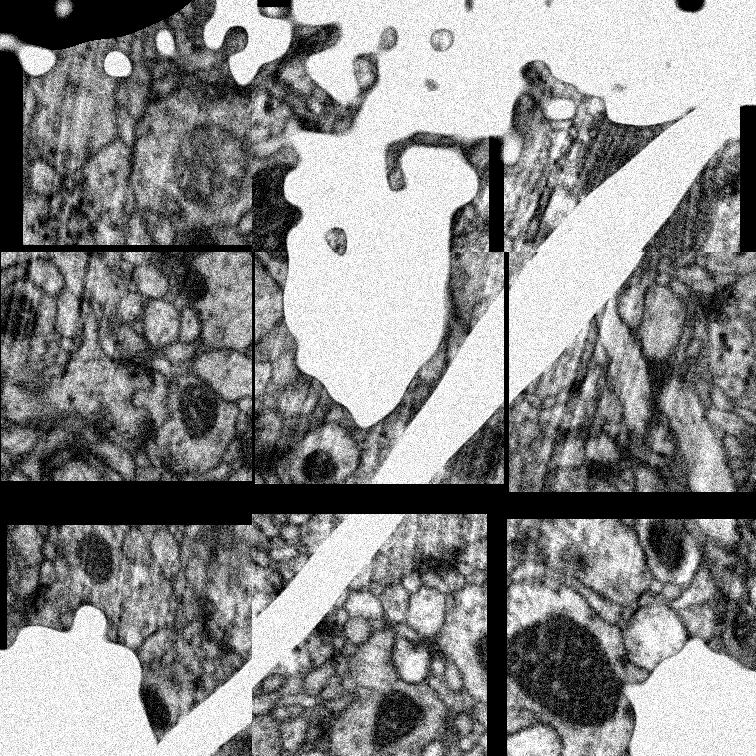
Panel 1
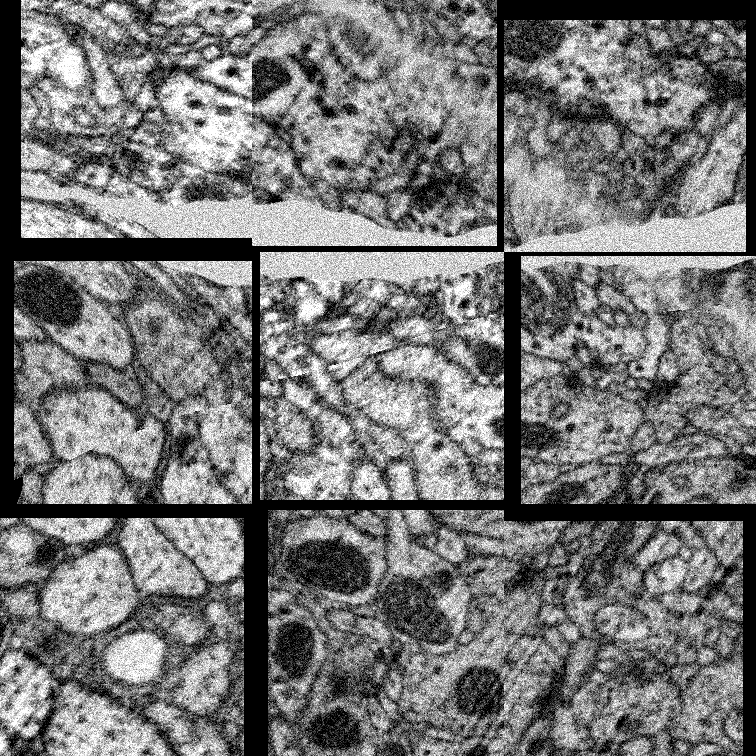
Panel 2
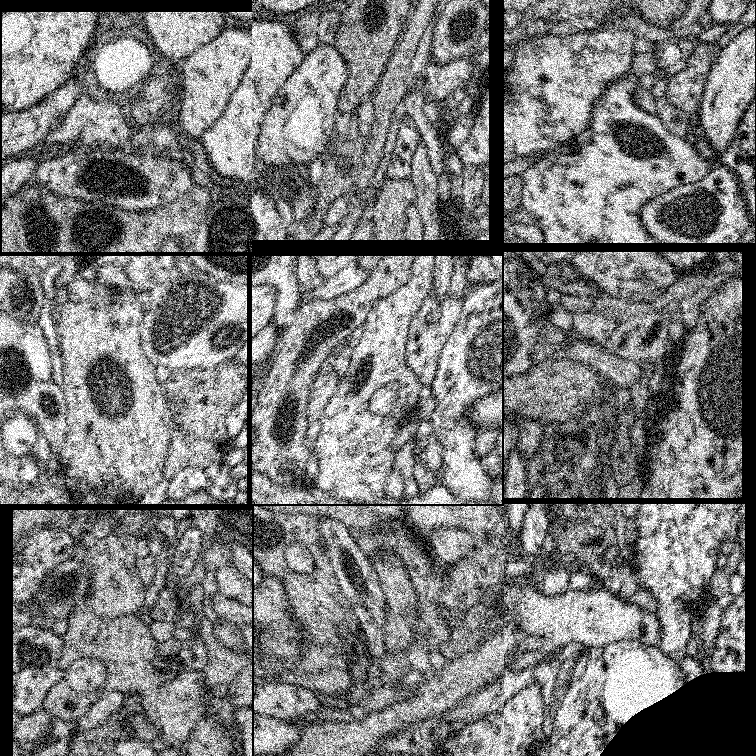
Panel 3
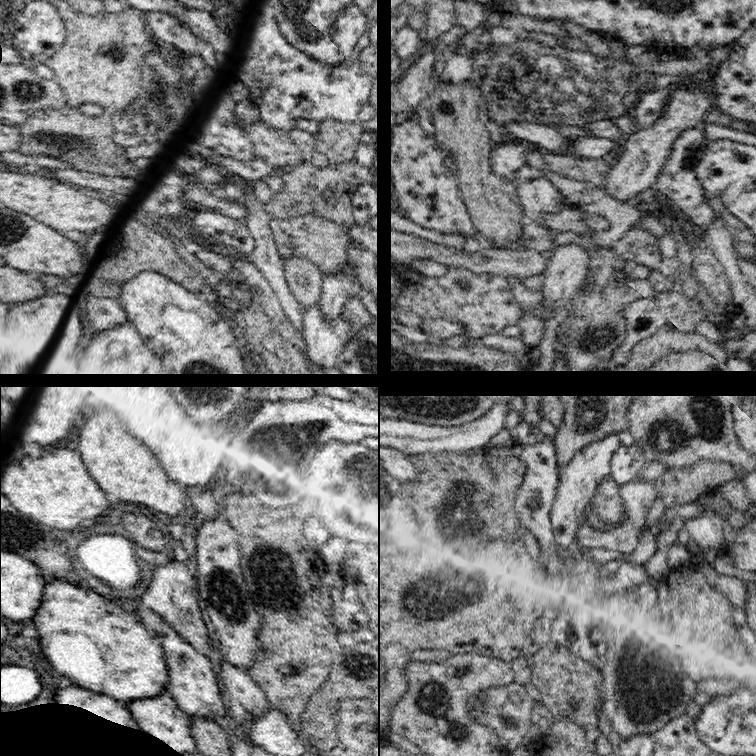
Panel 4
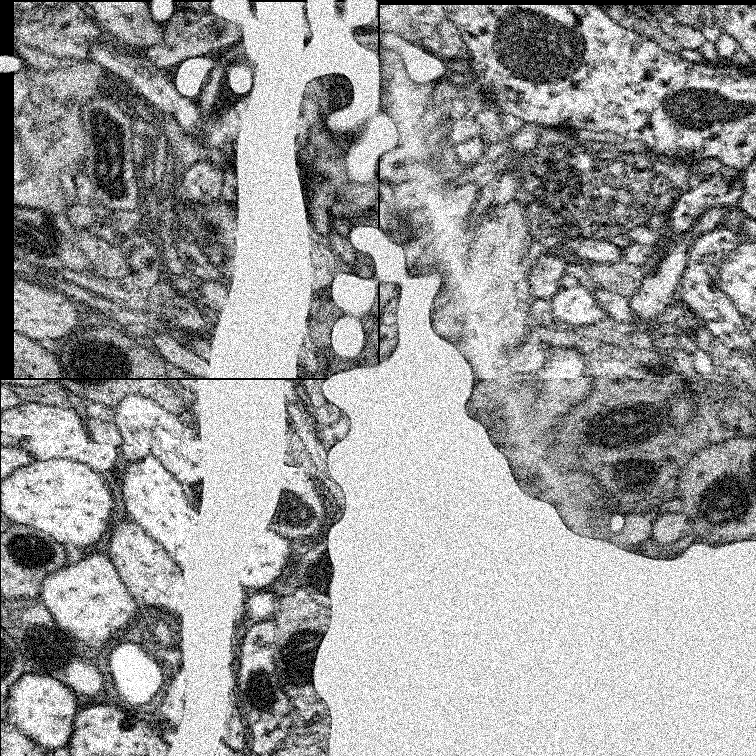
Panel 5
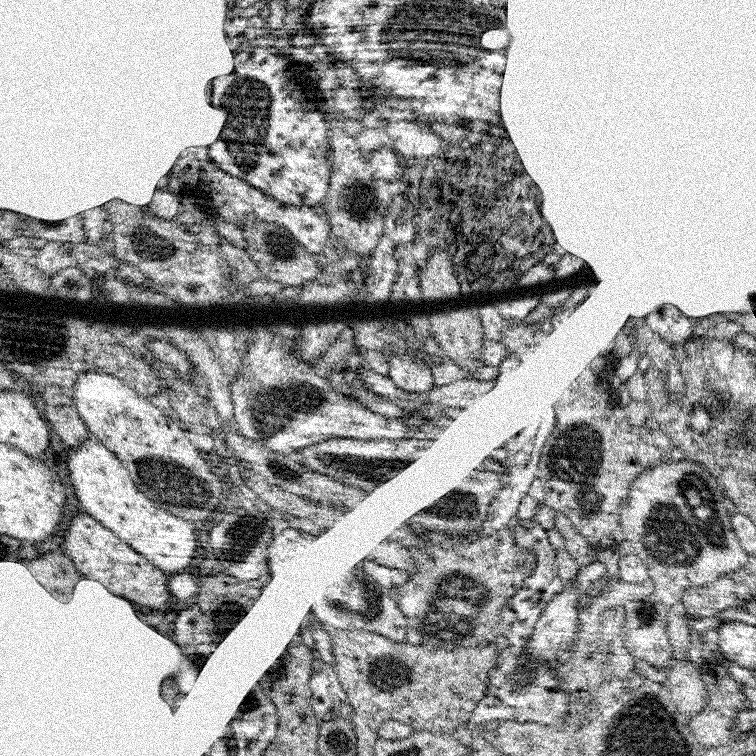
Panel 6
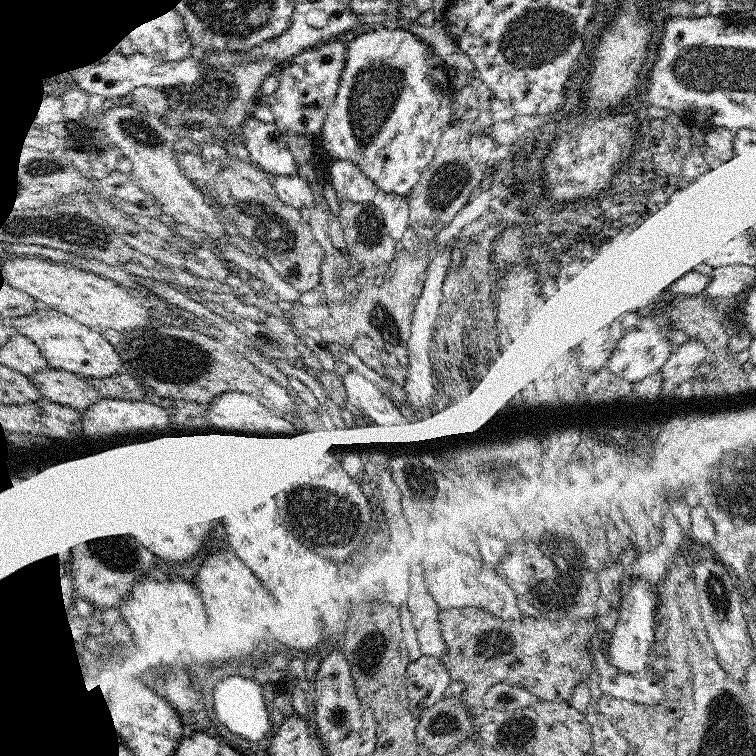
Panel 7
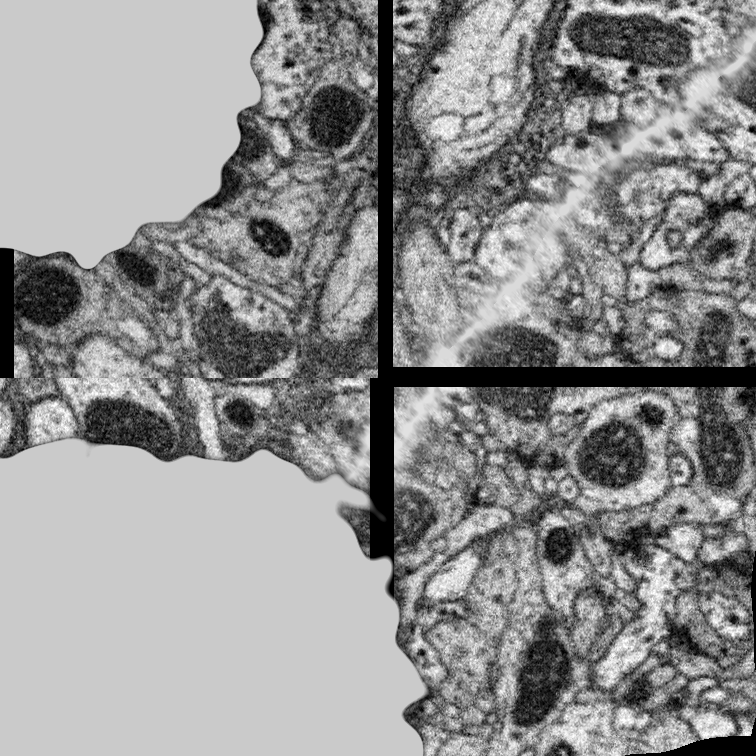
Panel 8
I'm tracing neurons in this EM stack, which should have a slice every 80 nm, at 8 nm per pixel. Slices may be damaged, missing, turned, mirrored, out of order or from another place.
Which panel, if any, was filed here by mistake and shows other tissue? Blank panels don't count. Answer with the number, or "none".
1

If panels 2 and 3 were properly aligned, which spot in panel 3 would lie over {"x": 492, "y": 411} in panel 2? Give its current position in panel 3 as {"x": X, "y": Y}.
{"x": 383, "y": 339}

